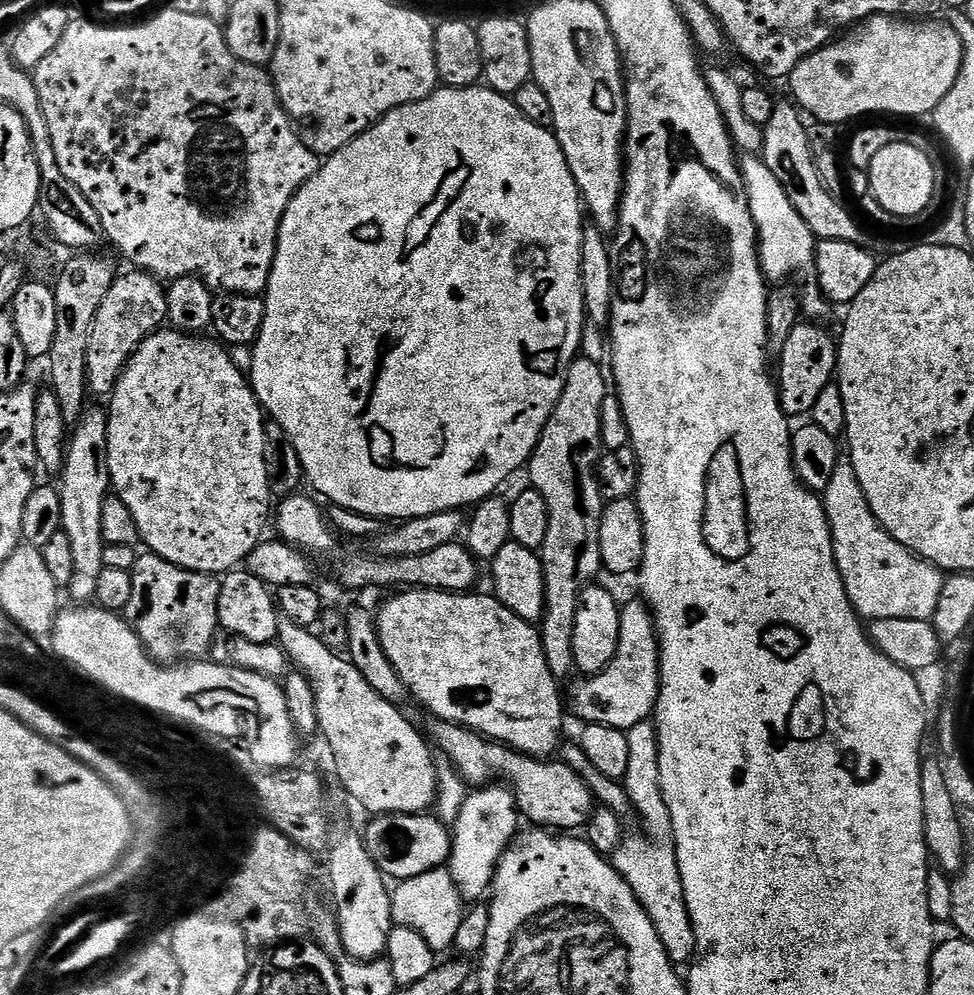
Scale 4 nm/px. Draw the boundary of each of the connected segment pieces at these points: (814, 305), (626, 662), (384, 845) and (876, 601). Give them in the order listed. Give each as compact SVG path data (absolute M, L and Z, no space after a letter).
M748 154L739 161L740 177L744 179L744 189L748 195L750 214L754 218L756 227L756 242L760 249L760 268L764 271L765 281L780 286L791 276L808 276L802 291L802 312L808 318L828 316L834 311L833 305L824 299L820 285L816 283L816 246L817 239L802 222L802 214L794 210L790 198L786 198L786 190L782 190L782 182L774 178L770 166L766 166L763 159L756 154Z
M624 604L620 610L620 637L616 657L596 676L584 676L571 681L572 689L566 692L566 704L584 724L601 724L627 730L645 723L656 711L656 699L660 693L660 642L656 638L656 622L647 604Z
M394 813L393 815L373 817L373 820L364 833L365 848L371 854L376 867L384 873L385 877L393 881L409 880L418 878L418 874L426 874L435 868L447 865L448 855L452 852L452 833L445 821L432 814L412 815L410 813Z
M837 459L834 478L822 493L824 512L832 531L834 558L856 615L871 622L882 618L931 621L946 576L927 560L915 556L882 528L866 502L851 459Z

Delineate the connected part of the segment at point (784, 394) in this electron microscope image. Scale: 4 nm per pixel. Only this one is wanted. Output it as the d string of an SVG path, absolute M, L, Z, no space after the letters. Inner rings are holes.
M801 322L790 330L790 338L778 349L780 356L780 380L778 376L778 395L785 416L807 417L812 411L814 402L818 402L818 394L833 383L836 374L837 341L816 322Z

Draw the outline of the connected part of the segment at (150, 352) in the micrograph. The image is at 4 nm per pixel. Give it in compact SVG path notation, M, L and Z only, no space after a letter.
M157 330L138 346L138 350L124 367L122 375L116 379L116 389L112 391L108 413L108 462L111 491L134 514L134 522L140 531L140 540L148 543L148 552L168 560L174 566L185 568L188 572L227 574L237 566L243 565L250 553L261 543L265 535L264 523L268 520L268 503L274 500L268 485L268 471L264 461L264 442L266 439L266 413L260 407L252 385L236 369L234 361L228 357L229 349L223 343L212 340L200 340L199 335L177 330Z

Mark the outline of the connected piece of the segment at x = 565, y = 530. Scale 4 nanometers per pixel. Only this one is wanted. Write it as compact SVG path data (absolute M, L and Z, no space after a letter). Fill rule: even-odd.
M577 358L566 374L562 398L558 398L548 424L542 430L532 458L526 465L526 473L532 479L531 487L539 494L548 507L548 529L544 545L538 549L540 561L544 564L544 619L539 621L542 650L545 651L549 670L556 678L571 677L574 672L574 618L578 610L580 593L593 583L596 575L601 575L600 543L598 530L606 503L598 479L597 464L602 455L600 442L600 415L602 402L610 395L610 384L606 372L592 360Z

